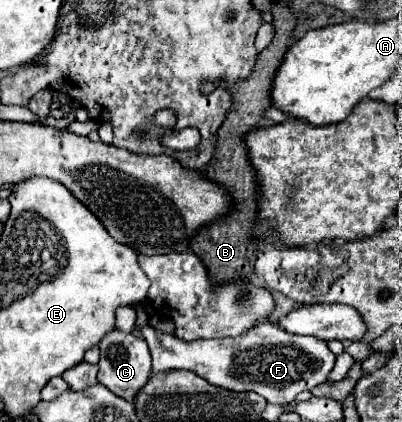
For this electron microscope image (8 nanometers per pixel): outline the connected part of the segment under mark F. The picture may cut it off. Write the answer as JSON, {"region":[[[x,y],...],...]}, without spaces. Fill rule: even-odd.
{"region":[[[268,320],[260,322],[252,330],[248,330],[242,336],[236,338],[224,338],[224,340],[196,340],[196,342],[182,342],[174,334],[160,334],[154,328],[144,328],[144,340],[150,346],[152,354],[152,368],[154,372],[164,370],[192,370],[204,380],[208,380],[214,386],[234,390],[234,392],[258,392],[264,396],[270,404],[288,404],[292,402],[300,392],[312,390],[314,386],[326,382],[326,376],[334,368],[336,356],[330,352],[328,344],[324,340],[316,340],[312,336],[292,336],[290,332],[284,332],[280,326],[270,324]]]}

